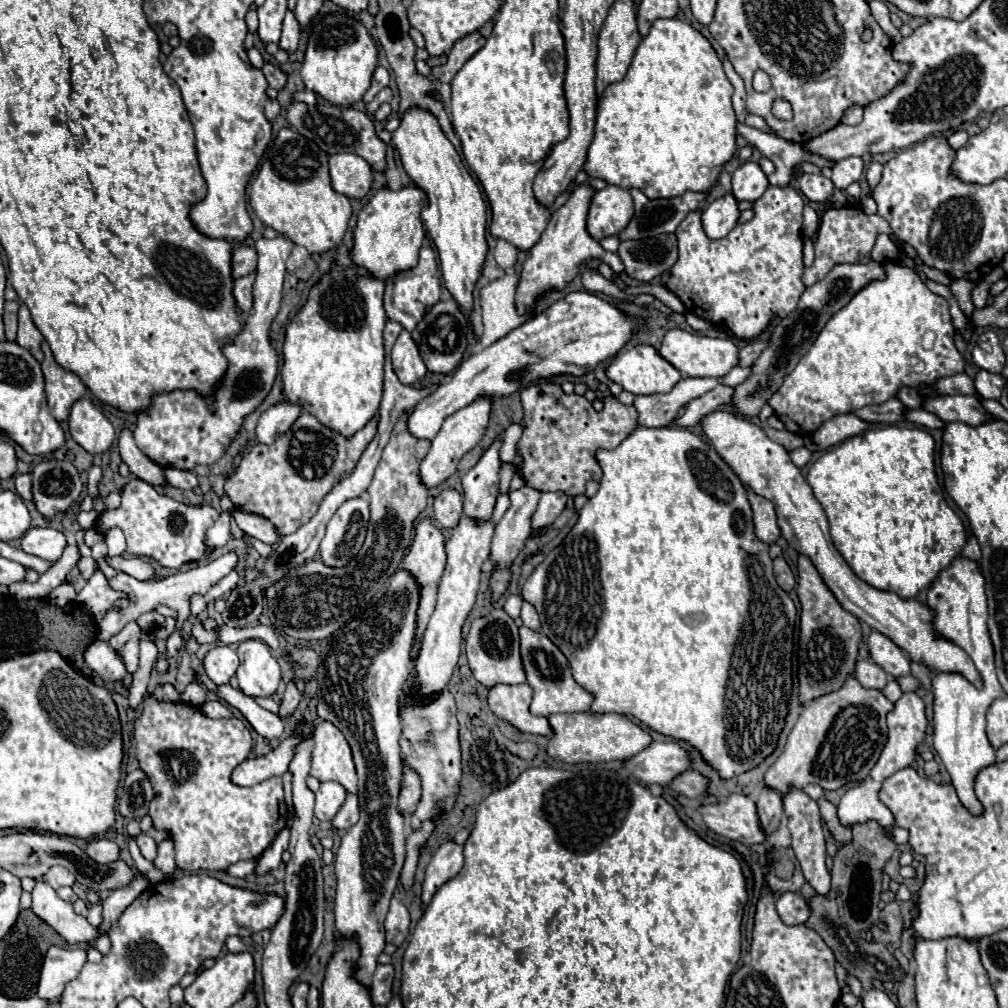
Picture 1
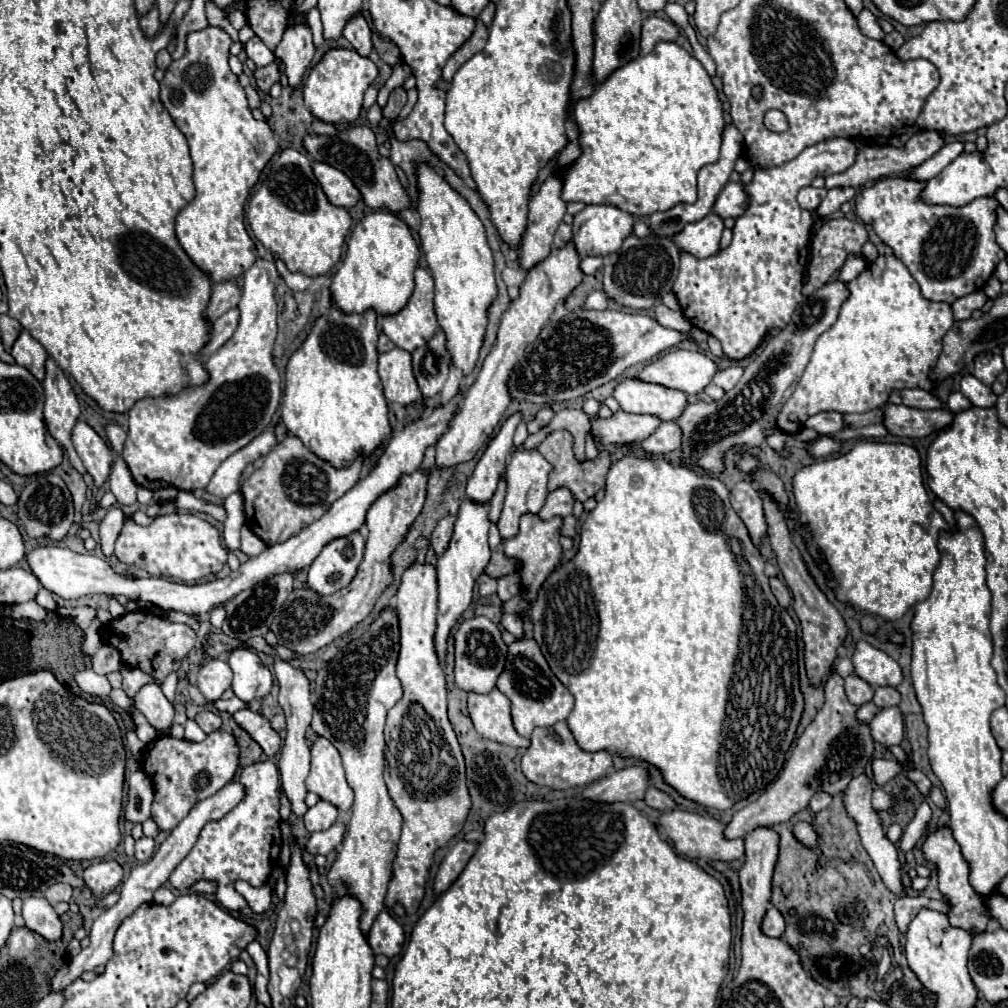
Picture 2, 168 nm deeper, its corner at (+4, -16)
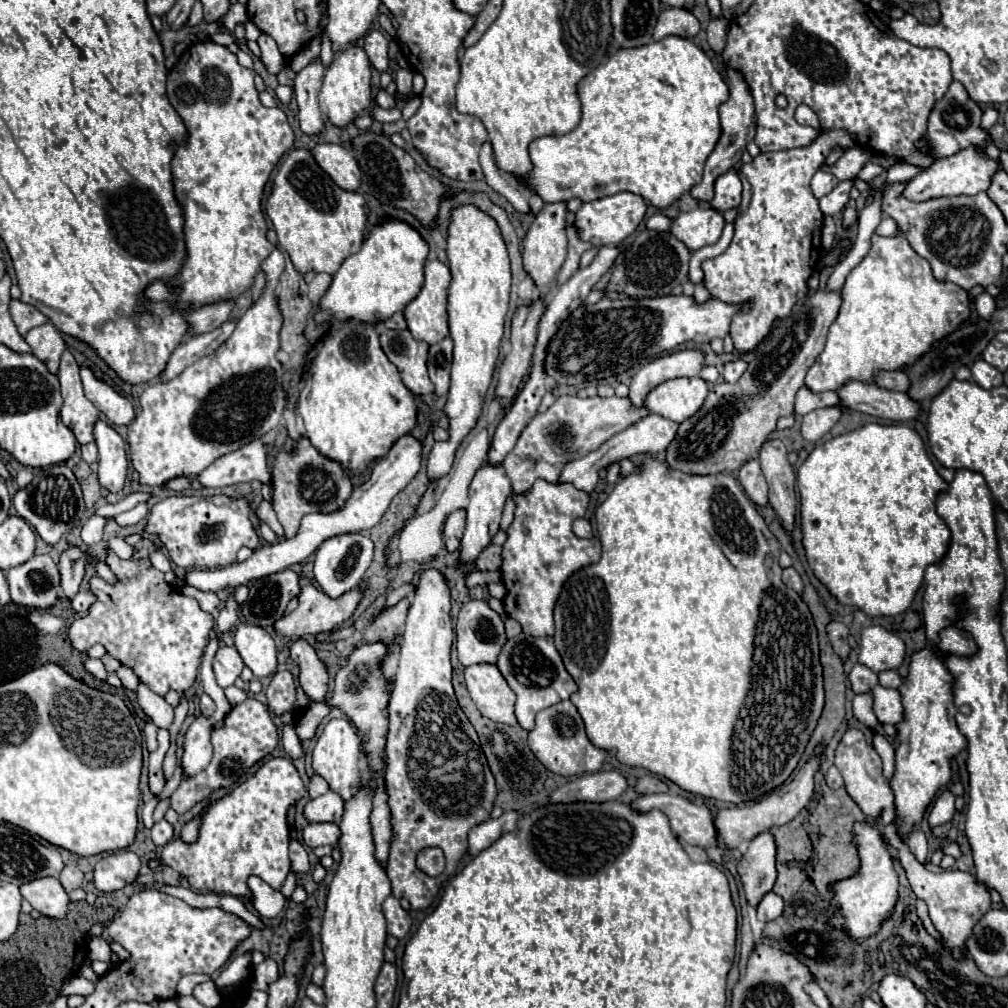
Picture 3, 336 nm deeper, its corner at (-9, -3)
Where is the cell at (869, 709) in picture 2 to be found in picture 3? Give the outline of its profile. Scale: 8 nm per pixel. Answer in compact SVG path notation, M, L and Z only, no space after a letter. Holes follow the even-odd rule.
M872 693L856 695L856 697L854 697L854 701L852 701L854 717L856 717L860 723L864 723L866 727L870 727L870 729L878 723L878 719L876 719L876 715L874 715L874 711L872 711L872 703L874 703Z

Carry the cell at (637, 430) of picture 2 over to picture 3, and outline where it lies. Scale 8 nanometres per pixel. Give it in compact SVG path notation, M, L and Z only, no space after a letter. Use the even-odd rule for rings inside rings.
M570 395L558 397L556 403L546 413L538 413L528 423L516 447L508 453L508 457L502 463L506 475L512 481L514 493L516 495L528 493L536 479L558 483L558 475L568 461L574 461L578 457L596 451L612 435L644 419L648 413L650 411L644 405L642 407L632 405L628 397L610 397L610 399L602 399L602 397L580 399Z

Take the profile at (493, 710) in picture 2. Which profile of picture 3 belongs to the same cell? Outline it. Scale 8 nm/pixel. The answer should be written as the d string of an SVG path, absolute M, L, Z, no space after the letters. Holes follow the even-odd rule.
M482 663L466 667L464 675L470 697L482 715L492 719L494 723L518 725L514 715L516 695L496 665Z

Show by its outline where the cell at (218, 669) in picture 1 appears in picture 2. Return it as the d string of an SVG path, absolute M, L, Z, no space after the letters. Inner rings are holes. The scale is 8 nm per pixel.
M209 660L199 670L197 686L199 686L201 694L209 702L215 702L215 700L221 698L221 694L227 688L231 688L231 678L233 678L233 672L231 672L227 662L223 662L223 660Z

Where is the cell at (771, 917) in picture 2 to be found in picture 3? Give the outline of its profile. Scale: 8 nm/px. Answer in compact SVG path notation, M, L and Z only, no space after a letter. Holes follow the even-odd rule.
M768 893L768 895L764 895L764 899L756 911L758 911L758 921L762 921L762 923L778 919L784 913L784 899L776 893Z

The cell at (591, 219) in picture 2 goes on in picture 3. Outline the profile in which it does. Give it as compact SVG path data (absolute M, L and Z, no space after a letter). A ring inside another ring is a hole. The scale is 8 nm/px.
M624 191L624 193L616 193L616 195L610 195L610 197L602 197L602 199L594 199L594 201L584 203L580 207L580 211L576 213L574 225L578 227L580 239L584 239L584 241L588 241L596 247L618 245L636 231L636 227L644 219L644 213L646 213L644 199L640 195Z

